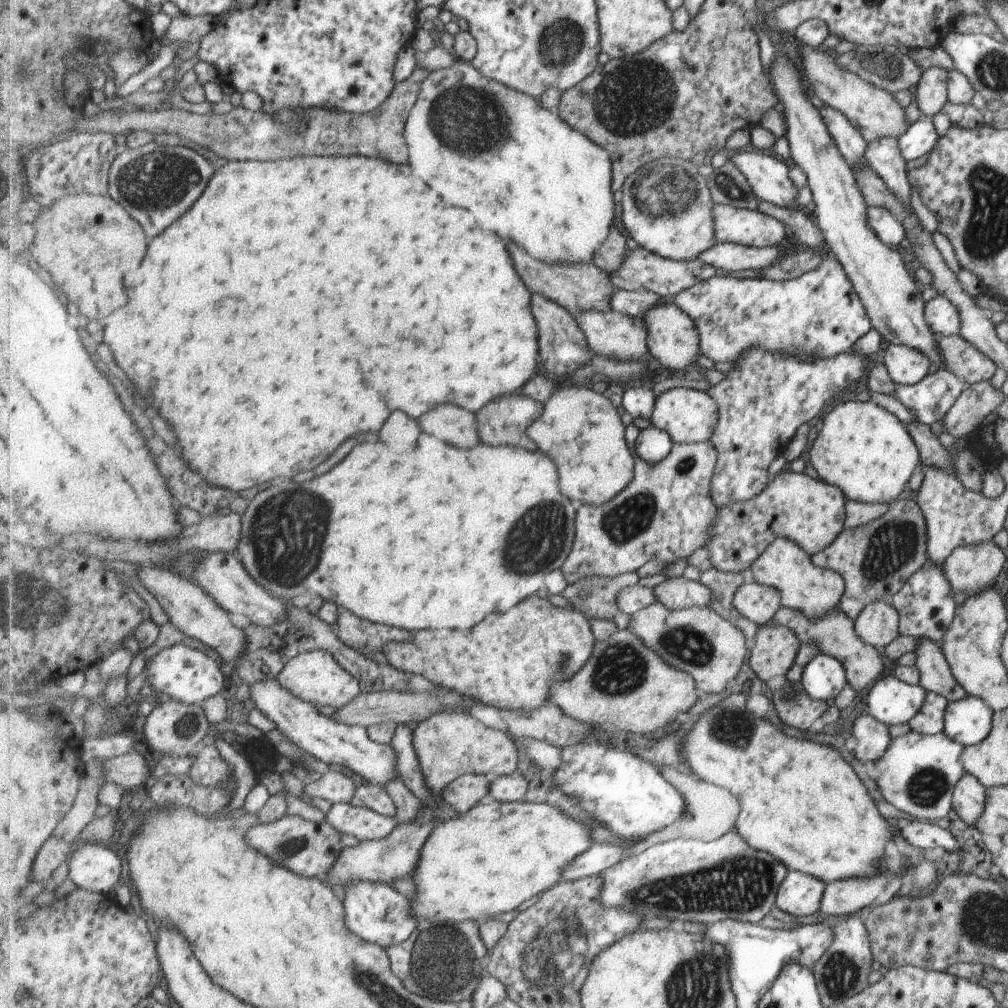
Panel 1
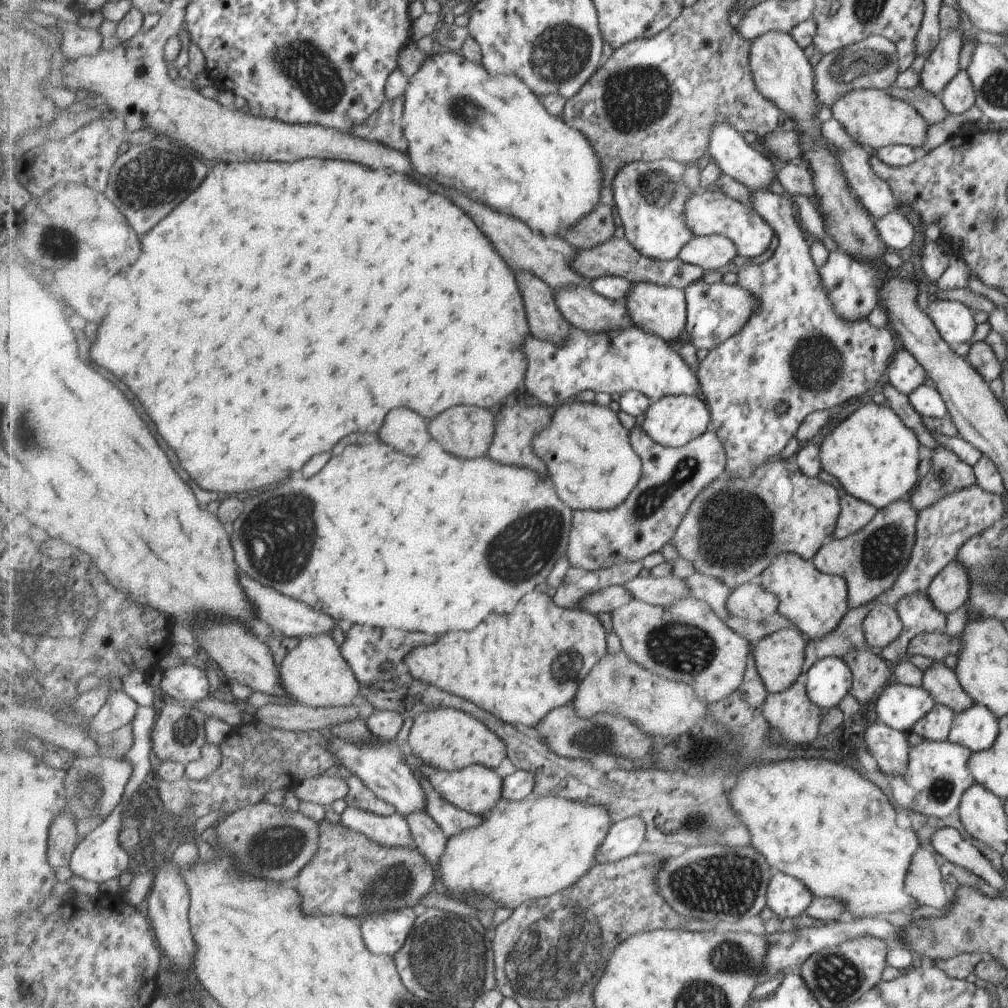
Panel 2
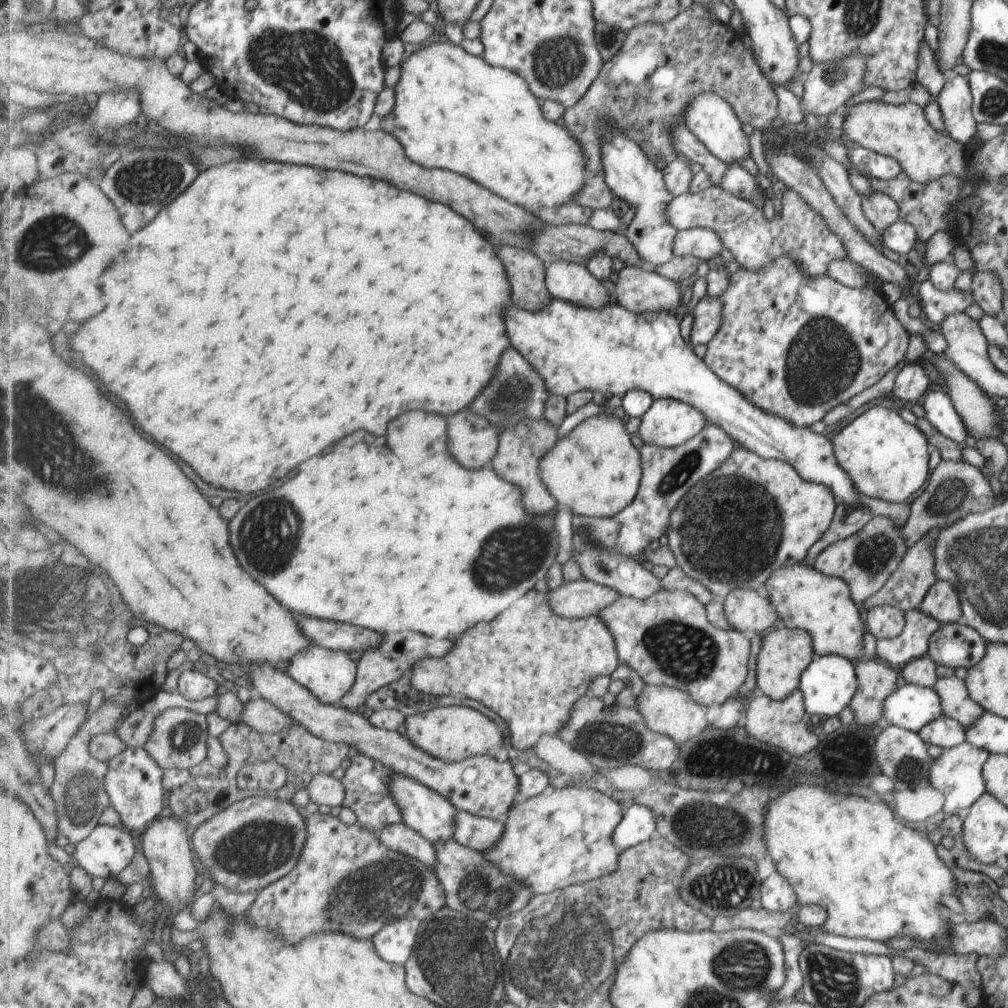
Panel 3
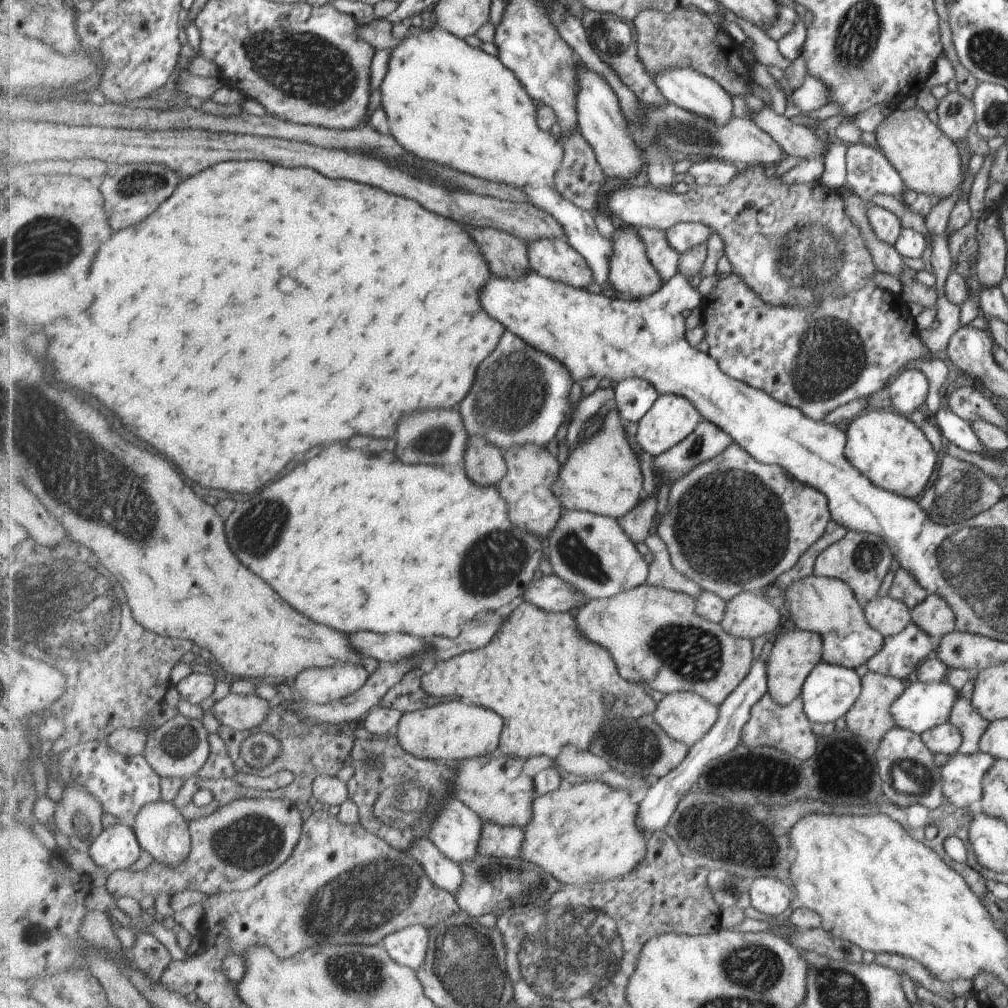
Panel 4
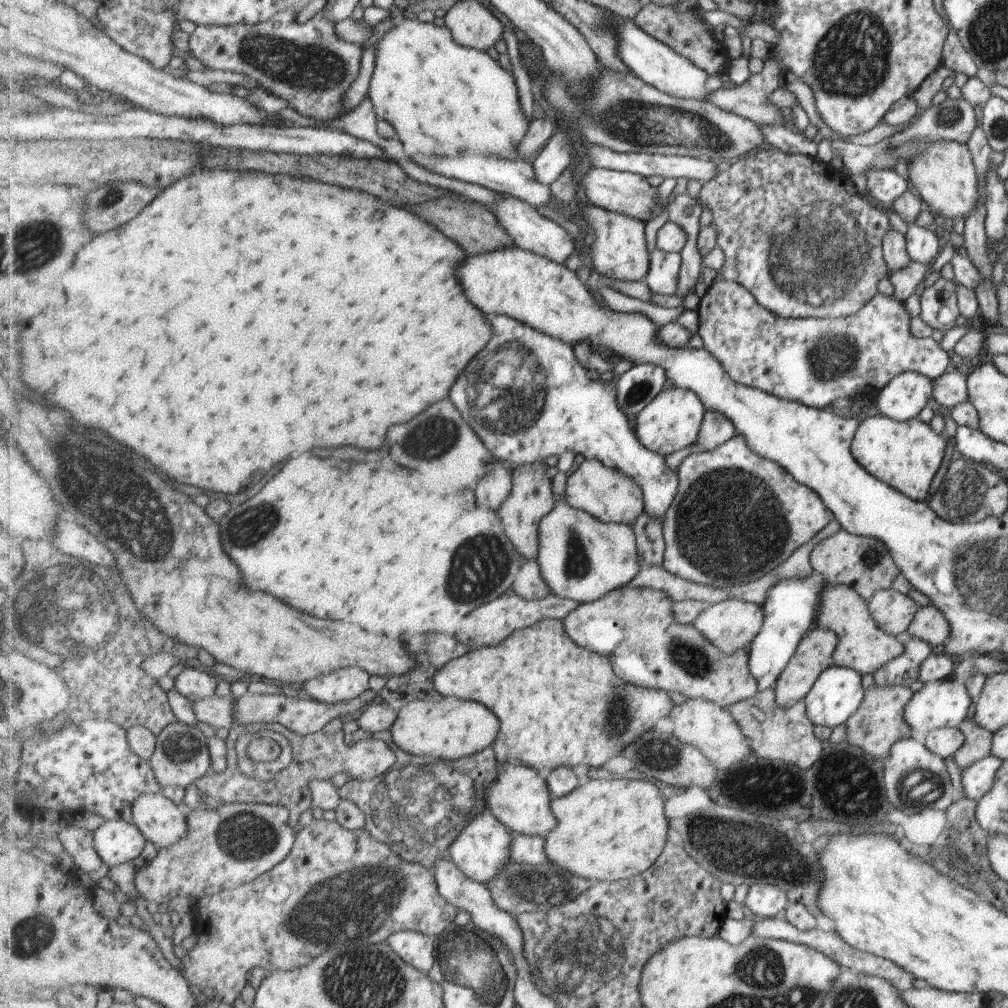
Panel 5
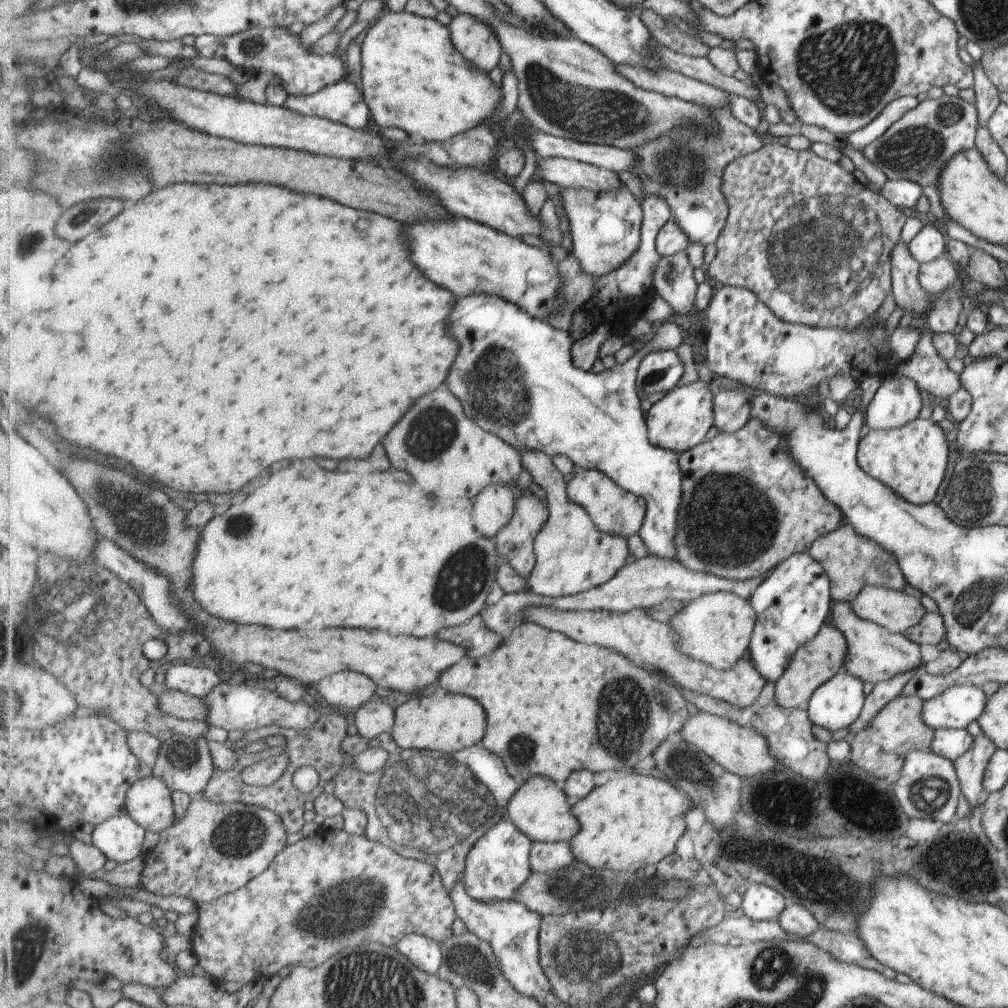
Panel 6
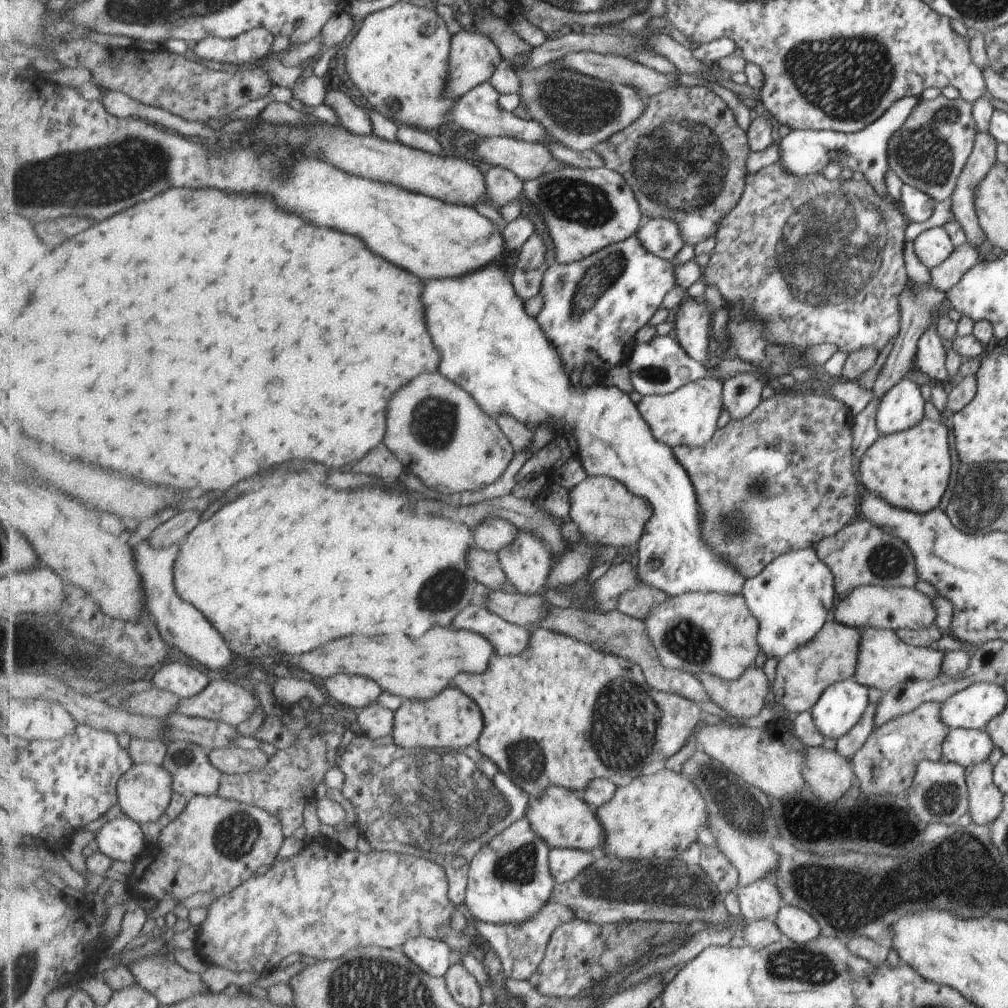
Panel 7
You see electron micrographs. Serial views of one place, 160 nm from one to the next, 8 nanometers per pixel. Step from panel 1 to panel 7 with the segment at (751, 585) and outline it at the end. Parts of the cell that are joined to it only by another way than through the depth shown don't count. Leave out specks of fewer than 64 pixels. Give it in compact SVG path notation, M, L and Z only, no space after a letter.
M693 591L669 597L664 603L655 604L652 607L649 618L644 624L650 640L655 645L665 666L670 669L684 670L693 676L700 672L706 672L721 677L723 680L736 679L751 665L751 660L759 652L755 640L758 622L749 612L740 593L702 593Z

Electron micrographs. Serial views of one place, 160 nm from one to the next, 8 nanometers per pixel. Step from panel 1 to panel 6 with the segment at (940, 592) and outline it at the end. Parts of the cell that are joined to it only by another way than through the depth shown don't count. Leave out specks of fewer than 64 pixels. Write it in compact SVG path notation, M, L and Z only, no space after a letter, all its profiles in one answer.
M912 668L907 672L900 672L890 679L882 680L880 683L874 684L865 699L859 718L851 724L846 740L848 741L859 729L862 729L876 712L882 710L882 706L885 706L895 695L899 695L905 683L917 671L919 671L919 668Z

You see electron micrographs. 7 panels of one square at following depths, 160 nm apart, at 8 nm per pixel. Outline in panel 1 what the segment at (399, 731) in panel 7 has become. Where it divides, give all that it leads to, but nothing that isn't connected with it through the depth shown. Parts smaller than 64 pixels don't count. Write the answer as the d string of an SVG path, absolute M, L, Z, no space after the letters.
M465 712L437 713L418 722L414 730L414 747L420 758L425 785L433 795L441 797L456 778L477 773L496 778L522 770L519 746L509 732L485 726L481 720Z

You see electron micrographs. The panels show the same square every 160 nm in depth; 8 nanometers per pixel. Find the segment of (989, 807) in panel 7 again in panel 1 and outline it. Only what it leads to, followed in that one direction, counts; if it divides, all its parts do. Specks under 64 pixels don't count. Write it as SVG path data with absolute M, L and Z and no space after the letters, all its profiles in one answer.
M925 637L915 638L914 664L919 670L918 685L925 692L944 696L947 702L962 699L967 693L952 676L951 666L937 642Z

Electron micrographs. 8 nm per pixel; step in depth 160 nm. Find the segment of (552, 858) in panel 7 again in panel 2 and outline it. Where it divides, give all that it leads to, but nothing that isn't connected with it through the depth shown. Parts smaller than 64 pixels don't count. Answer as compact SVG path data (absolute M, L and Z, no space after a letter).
M423 775L417 776L425 794L428 795L426 811L435 819L435 822L441 826L443 832L448 837L459 834L464 830L479 826L484 816L470 813L460 809L458 806L445 800L432 785L432 782Z

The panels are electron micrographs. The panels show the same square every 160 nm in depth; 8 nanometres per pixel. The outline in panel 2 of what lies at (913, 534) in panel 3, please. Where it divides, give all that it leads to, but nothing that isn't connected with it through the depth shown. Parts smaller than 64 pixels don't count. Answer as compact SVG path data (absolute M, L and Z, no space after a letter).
M939 446L927 451L926 456L931 456L929 470L907 498L917 513L942 496L976 482L975 470L959 460L951 450Z

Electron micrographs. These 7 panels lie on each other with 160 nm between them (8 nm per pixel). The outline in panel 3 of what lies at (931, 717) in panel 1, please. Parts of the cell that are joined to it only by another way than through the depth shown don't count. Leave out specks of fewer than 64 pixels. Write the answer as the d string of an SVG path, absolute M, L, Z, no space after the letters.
M941 714L931 723L924 724L916 733L926 745L935 744L944 749L965 742L964 729L953 717Z

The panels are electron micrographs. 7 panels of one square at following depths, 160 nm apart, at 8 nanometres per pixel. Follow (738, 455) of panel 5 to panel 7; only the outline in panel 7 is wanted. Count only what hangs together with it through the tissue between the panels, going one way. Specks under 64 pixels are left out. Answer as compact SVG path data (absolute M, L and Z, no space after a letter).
M799 388L794 393L773 394L769 398L762 398L760 404L747 416L741 420L730 420L722 428L716 429L715 434L709 439L707 444L700 447L673 447L672 452L679 463L684 467L685 472L691 478L693 486L696 486L696 496L699 498L700 506L700 537L723 561L729 565L733 564L738 572L747 579L752 579L760 574L767 564L771 563L779 555L783 555L789 551L806 549L818 543L821 539L825 539L837 531L840 531L847 522L851 521L851 516L855 512L855 492L857 492L857 484L853 478L851 470L851 443L852 434L849 434L849 424L851 418L847 414L847 409L841 402L825 398L821 391L815 389L803 391Z

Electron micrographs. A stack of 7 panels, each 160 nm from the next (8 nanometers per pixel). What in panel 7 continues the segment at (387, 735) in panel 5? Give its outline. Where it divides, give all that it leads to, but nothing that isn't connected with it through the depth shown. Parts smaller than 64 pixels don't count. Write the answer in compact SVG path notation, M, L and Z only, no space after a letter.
M393 735L384 736L381 739L372 739L369 736L358 738L357 747L345 748L344 752L338 755L338 767L343 772L345 778L341 792L352 804L355 810L355 817L357 818L357 827L360 834L367 839L370 846L378 851L405 853L409 856L428 857L437 864L442 865L448 872L451 886L449 887L449 894L451 899L458 907L464 907L466 904L466 888L469 888L469 871L470 862L474 856L484 847L487 846L498 834L501 834L506 828L509 828L514 822L526 816L528 804L530 803L530 796L525 792L506 772L501 770L501 767L488 756L485 756L479 746L471 745L470 747L453 749L416 749L416 750L401 750L396 743Z

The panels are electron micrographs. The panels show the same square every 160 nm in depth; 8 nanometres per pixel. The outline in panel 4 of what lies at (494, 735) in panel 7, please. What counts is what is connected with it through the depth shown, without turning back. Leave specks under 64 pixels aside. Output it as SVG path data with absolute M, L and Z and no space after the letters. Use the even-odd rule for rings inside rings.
M520 600L510 609L506 621L487 646L437 662L423 675L422 689L434 697L444 700L449 696L456 697L503 714L507 722L498 752L522 760L543 754L550 759L557 758L563 746L569 743L589 751L591 741L607 721L653 715L658 705L641 686L622 678L608 648L589 640L578 629L575 612L550 613L525 600ZM605 693L616 696L613 705L606 704L603 698Z

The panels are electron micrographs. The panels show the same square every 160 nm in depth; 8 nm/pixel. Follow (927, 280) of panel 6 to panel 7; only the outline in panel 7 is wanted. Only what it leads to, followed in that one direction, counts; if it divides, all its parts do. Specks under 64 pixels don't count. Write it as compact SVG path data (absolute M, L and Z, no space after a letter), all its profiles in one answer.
M964 242L954 248L947 259L928 269L930 284L937 290L949 290L979 260L977 251Z

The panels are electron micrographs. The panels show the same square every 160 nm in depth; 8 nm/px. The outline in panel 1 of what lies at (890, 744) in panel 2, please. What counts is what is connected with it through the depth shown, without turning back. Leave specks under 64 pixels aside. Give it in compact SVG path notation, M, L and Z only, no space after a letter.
M861 714L854 719L851 734L856 744L853 753L860 762L877 760L891 740L887 726L869 714Z

